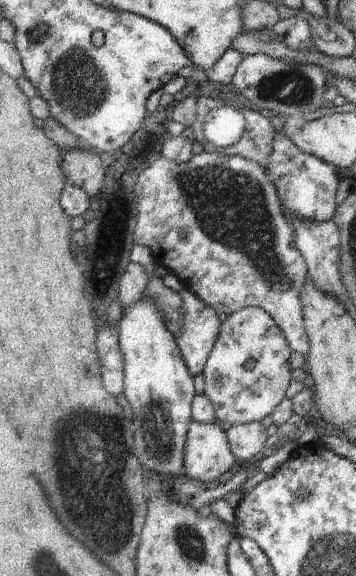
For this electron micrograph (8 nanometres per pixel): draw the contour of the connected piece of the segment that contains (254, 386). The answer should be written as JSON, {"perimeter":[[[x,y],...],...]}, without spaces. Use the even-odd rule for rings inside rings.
{"perimeter":[[[250,306],[230,315],[221,325],[219,338],[202,373],[205,382],[204,394],[214,405],[216,422],[228,428],[236,424],[260,422],[268,415],[271,416],[285,398],[293,379],[293,370],[290,369],[292,351],[282,328],[266,310]]]}

